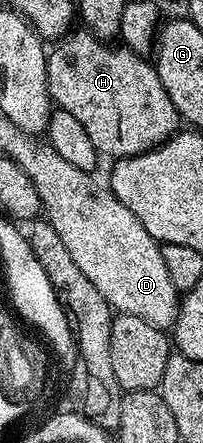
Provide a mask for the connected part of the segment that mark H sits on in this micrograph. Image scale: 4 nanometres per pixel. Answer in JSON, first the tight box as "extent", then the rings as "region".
{"extent":[47,28,177,160],"region":[[[84,28],[70,30],[54,46],[57,47],[54,50],[52,47],[47,54],[49,97],[56,109],[71,112],[71,116],[79,120],[79,125],[87,131],[91,144],[95,144],[98,155],[110,154],[110,159],[113,160],[130,158],[162,146],[171,135],[177,133],[177,109],[175,104],[171,104],[171,96],[167,96],[167,88],[163,88],[163,80],[159,80],[157,67],[152,61],[131,52],[126,46],[96,38],[90,30]]]}

